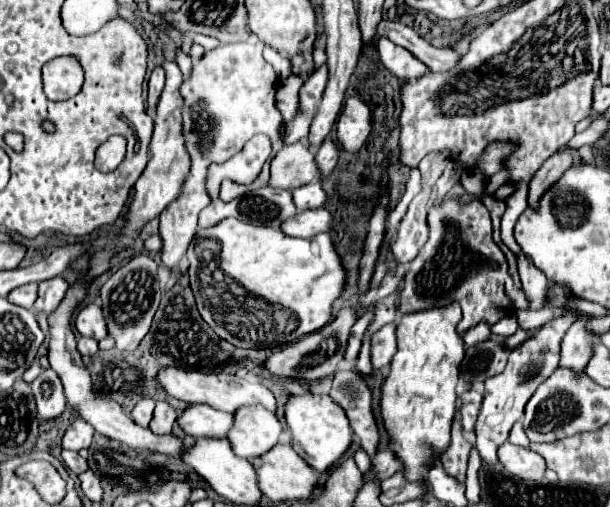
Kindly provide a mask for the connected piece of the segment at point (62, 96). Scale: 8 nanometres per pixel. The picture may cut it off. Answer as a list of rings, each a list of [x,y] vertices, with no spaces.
[[[57,57],[43,67],[43,87],[51,101],[65,101],[79,93],[83,67],[77,57]]]

